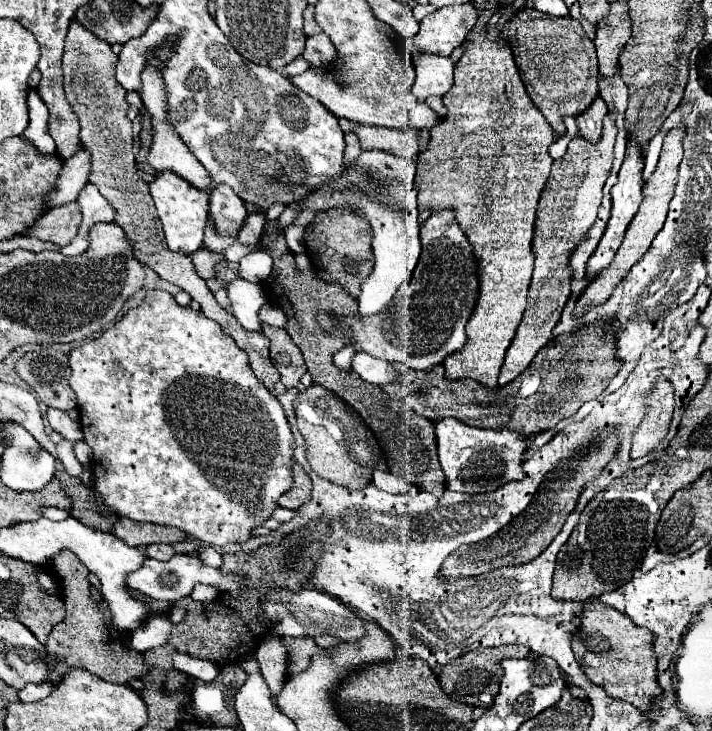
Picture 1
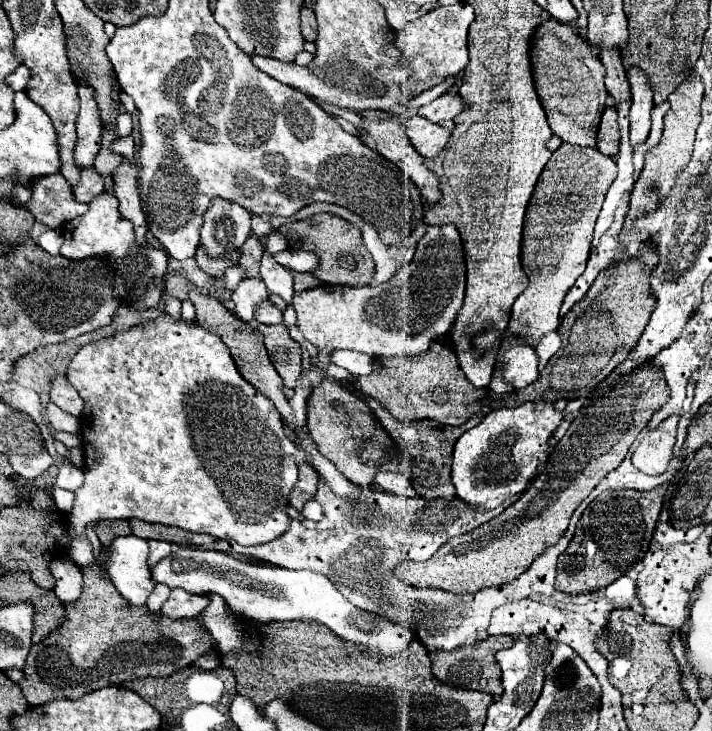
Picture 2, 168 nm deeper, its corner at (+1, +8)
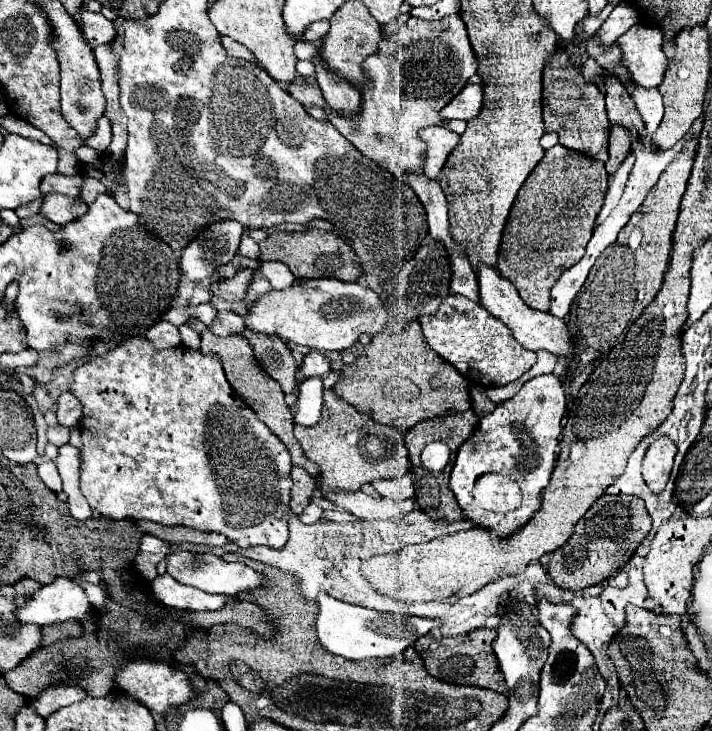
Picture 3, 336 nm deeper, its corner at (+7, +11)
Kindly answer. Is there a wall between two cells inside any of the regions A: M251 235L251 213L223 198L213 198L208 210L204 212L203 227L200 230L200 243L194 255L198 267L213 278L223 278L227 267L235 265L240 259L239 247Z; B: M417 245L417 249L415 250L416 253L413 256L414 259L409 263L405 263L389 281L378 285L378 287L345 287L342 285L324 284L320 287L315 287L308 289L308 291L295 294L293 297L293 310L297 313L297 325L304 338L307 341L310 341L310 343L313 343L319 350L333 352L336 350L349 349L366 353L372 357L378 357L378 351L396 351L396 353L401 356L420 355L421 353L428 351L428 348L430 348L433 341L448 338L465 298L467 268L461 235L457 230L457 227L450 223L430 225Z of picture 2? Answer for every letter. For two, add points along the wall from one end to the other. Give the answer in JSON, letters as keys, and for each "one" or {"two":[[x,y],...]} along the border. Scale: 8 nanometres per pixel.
{"A":{"two":[[199,246],[212,257],[218,257],[232,250],[238,250]]},"B":"one"}

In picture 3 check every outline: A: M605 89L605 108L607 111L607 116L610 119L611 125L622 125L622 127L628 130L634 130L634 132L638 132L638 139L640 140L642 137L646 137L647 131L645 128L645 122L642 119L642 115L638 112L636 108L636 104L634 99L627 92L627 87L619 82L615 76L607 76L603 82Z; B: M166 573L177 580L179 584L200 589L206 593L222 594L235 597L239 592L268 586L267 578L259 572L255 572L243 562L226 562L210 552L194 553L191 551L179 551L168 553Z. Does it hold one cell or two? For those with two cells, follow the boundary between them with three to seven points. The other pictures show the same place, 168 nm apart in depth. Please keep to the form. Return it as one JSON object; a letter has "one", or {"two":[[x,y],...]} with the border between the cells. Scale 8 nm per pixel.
{"A":"one","B":"one"}

